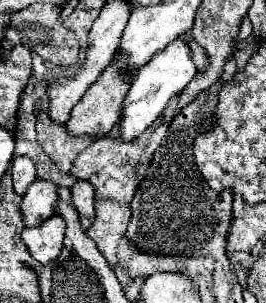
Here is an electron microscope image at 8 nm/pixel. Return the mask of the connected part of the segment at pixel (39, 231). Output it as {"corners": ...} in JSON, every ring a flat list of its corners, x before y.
{"corners":[[52,215,46,219,46,223,40,223,38,227,24,227,22,239,28,245,28,251,34,259,40,263,54,261,62,251,66,223,60,215]]}

